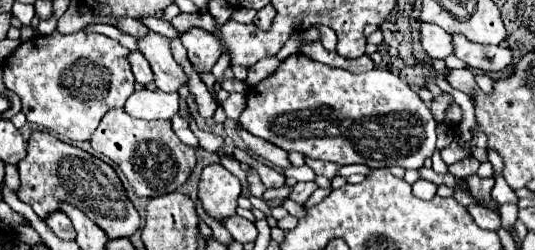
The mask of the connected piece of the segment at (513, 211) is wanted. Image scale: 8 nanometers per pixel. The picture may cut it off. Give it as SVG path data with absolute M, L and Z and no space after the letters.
M505 203L505 205L501 205L499 207L499 213L501 213L501 225L507 229L507 231L511 231L511 225L515 223L515 219L517 219L517 203Z

